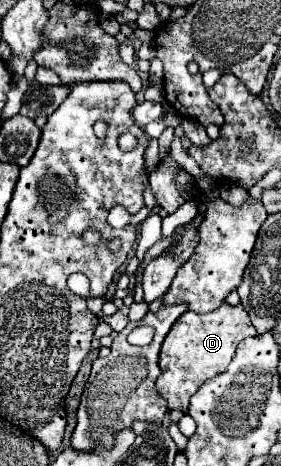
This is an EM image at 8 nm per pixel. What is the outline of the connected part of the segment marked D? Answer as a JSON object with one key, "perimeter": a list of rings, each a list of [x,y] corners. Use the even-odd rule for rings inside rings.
{"perimeter":[[[224,304],[210,314],[196,314],[190,310],[184,312],[164,338],[160,350],[162,374],[156,380],[156,390],[166,400],[168,410],[188,412],[190,398],[200,390],[202,384],[228,370],[236,346],[250,336],[258,336],[258,332],[242,306]]]}

